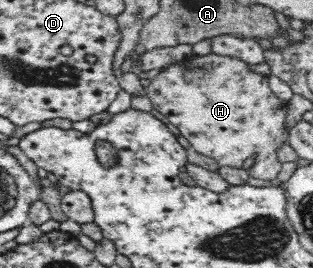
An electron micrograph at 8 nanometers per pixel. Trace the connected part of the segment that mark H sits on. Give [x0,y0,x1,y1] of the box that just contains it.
[145,52,288,182]

